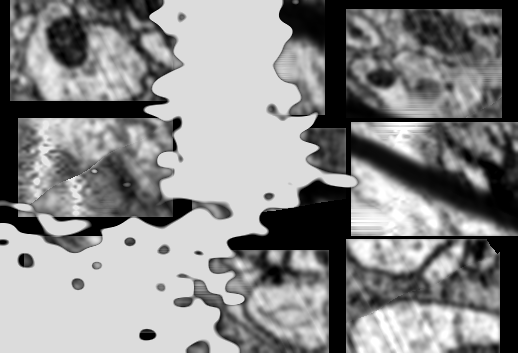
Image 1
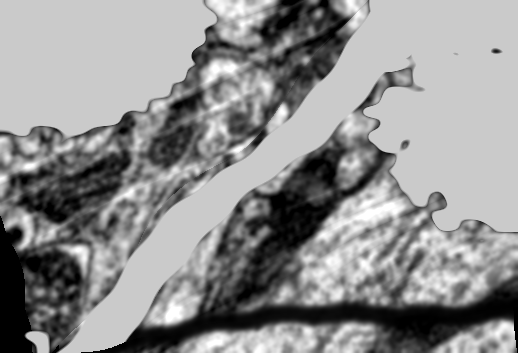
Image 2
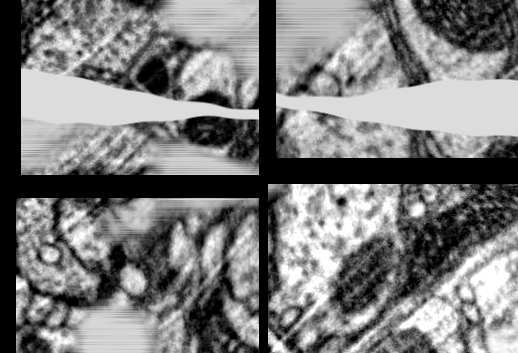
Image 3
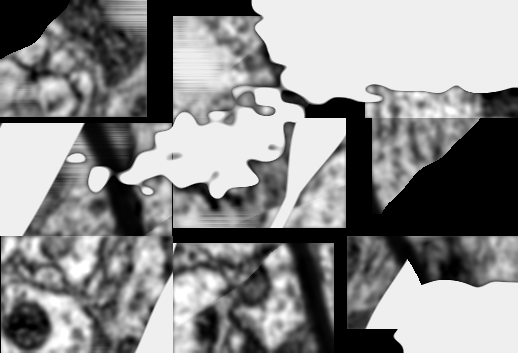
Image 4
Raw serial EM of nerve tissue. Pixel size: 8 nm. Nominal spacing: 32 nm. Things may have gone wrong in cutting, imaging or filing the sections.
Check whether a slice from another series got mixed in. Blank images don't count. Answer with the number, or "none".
3

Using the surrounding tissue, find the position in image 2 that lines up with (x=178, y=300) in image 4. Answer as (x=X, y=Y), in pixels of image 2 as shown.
(x=219, y=0)

